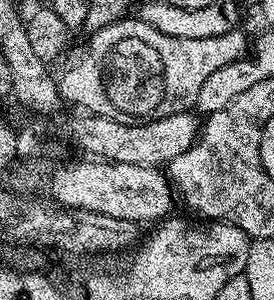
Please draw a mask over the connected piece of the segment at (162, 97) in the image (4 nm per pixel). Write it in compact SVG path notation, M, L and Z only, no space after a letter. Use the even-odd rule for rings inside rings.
M139 17L123 18L92 32L88 38L89 44L82 49L81 55L75 56L59 75L61 98L66 104L78 103L88 114L102 115L120 123L150 123L175 113L192 112L197 105L199 85L203 85L215 69L223 69L223 65L231 65L231 61L239 61L247 55L247 39L245 43L245 35L240 29L219 37L180 39L159 33L159 29L147 25Z

